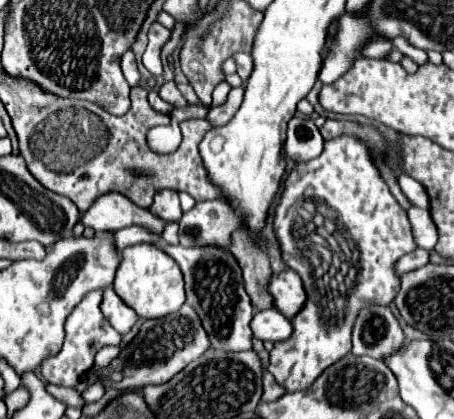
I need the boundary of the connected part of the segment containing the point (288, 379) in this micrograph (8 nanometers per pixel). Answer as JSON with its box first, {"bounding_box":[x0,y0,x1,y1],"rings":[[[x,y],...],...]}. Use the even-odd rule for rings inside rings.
{"bounding_box":[267,134,417,392],"rings":[[[349,134],[325,142],[321,156],[315,160],[295,164],[285,180],[279,204],[275,206],[273,232],[279,240],[283,262],[301,276],[303,288],[307,288],[307,304],[303,304],[301,312],[297,312],[291,320],[291,338],[275,342],[273,350],[269,352],[271,358],[267,370],[287,392],[307,390],[325,368],[351,352],[351,328],[355,326],[359,308],[367,308],[367,304],[393,304],[401,280],[395,272],[395,260],[407,252],[413,252],[417,244],[411,232],[407,210],[403,210],[389,192],[387,182],[373,162],[367,142]],[[309,200],[315,200],[315,214],[309,214]]]}

